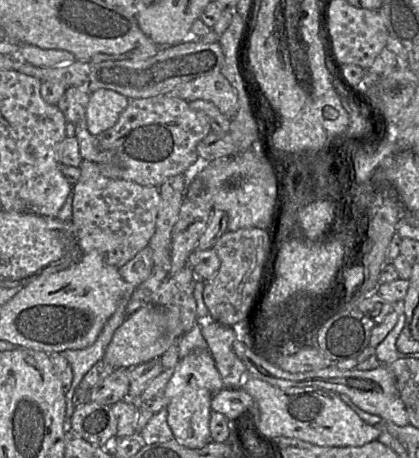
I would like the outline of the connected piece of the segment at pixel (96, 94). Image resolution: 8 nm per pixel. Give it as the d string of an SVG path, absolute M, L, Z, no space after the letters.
M99 89L90 94L86 108L86 127L97 136L113 126L127 107L129 98L109 89Z

